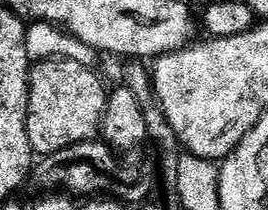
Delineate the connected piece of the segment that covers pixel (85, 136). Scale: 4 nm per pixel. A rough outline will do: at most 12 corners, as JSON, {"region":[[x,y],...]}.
{"region":[[32,66],[29,145],[36,156],[94,140],[109,87],[94,66]]}

